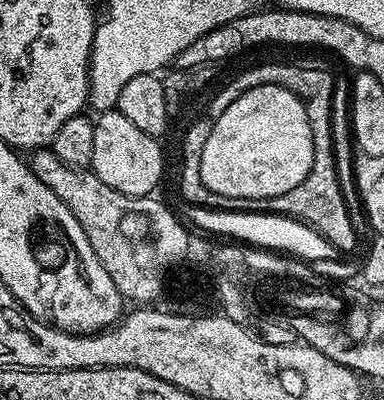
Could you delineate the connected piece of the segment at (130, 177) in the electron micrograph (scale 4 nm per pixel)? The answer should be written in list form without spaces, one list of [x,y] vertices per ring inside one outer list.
[[[119,111],[102,112],[93,120],[95,126],[95,154],[91,170],[111,190],[128,196],[147,196],[156,193],[157,183],[165,172],[165,160],[156,139],[138,130]]]

